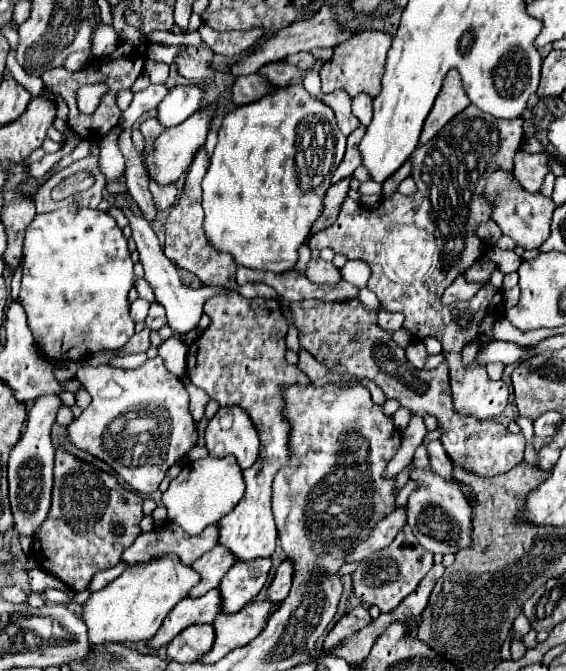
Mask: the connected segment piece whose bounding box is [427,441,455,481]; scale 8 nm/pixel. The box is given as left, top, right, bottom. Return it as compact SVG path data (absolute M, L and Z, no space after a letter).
M441 441L429 443L427 451L429 451L429 459L431 459L431 469L435 469L435 473L439 473L443 479L455 481L453 479L453 461L447 457Z

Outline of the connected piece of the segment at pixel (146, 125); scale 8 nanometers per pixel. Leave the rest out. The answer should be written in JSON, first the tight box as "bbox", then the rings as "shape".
{"bbox":[139,117,165,159],"shape":[[[149,117],[149,119],[145,119],[145,121],[141,123],[139,131],[141,131],[141,133],[143,133],[143,137],[145,137],[145,151],[143,151],[143,159],[145,159],[145,157],[147,157],[147,153],[153,149],[155,139],[165,131],[165,127],[159,123],[159,119],[157,119],[157,117]]]}

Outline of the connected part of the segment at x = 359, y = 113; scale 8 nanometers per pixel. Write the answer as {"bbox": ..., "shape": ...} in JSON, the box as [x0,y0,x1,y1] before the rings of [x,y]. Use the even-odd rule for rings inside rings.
{"bbox":[353,93,373,125],"shape":[[[361,93],[353,99],[353,113],[363,123],[369,125],[373,117],[373,97],[369,93]]]}

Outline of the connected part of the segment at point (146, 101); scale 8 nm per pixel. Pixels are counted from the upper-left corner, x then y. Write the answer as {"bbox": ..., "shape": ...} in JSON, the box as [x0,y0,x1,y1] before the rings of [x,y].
{"bbox":[119,83,169,129],"shape":[[[153,83],[153,85],[149,85],[147,89],[135,93],[131,107],[129,107],[127,111],[123,111],[119,125],[121,125],[123,129],[129,129],[145,111],[155,109],[155,107],[163,101],[163,97],[165,97],[167,93],[169,93],[169,87],[163,85],[163,83],[157,83],[157,85]]]}

